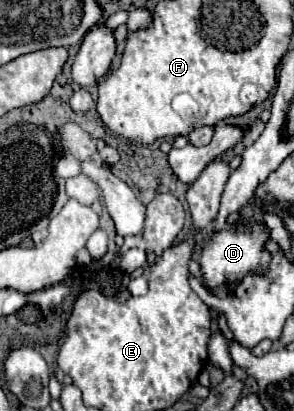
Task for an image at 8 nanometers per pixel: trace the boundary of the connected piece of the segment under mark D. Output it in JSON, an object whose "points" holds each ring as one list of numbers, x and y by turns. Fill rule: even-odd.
{"points":[[245,225,233,227,229,231,217,231,211,233,211,239,203,243,203,251,199,257,199,265,203,271,203,285,205,287,217,287,217,285,237,285,243,275,251,271,263,271,269,265,271,255,265,251,265,241,269,239,269,231,265,227,251,227,251,231,245,231]]}

